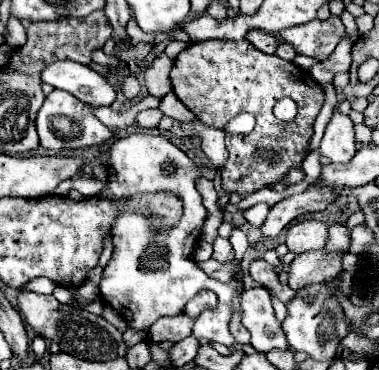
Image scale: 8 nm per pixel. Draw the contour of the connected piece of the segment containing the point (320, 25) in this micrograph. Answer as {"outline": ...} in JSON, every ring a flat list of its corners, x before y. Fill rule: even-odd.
{"outline":[[330,16,328,20,310,20,302,26,292,26,280,32,284,42,290,42,296,54,310,56,318,62,324,62,344,36,344,24,338,16]]}

